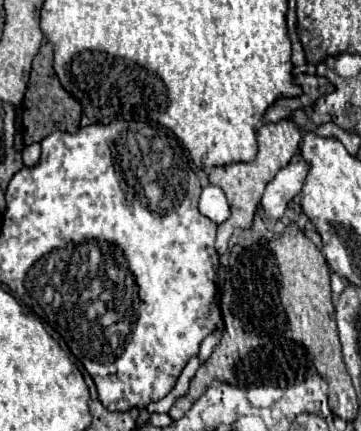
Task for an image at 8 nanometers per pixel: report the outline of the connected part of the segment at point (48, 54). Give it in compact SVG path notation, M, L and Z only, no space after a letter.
M48 40L42 42L42 48L38 56L32 62L32 72L30 72L30 84L26 90L24 98L24 108L22 108L22 126L24 126L24 144L40 142L46 138L52 128L60 128L66 132L76 132L80 126L80 114L82 106L60 86L60 80L56 78L54 72L54 48Z

